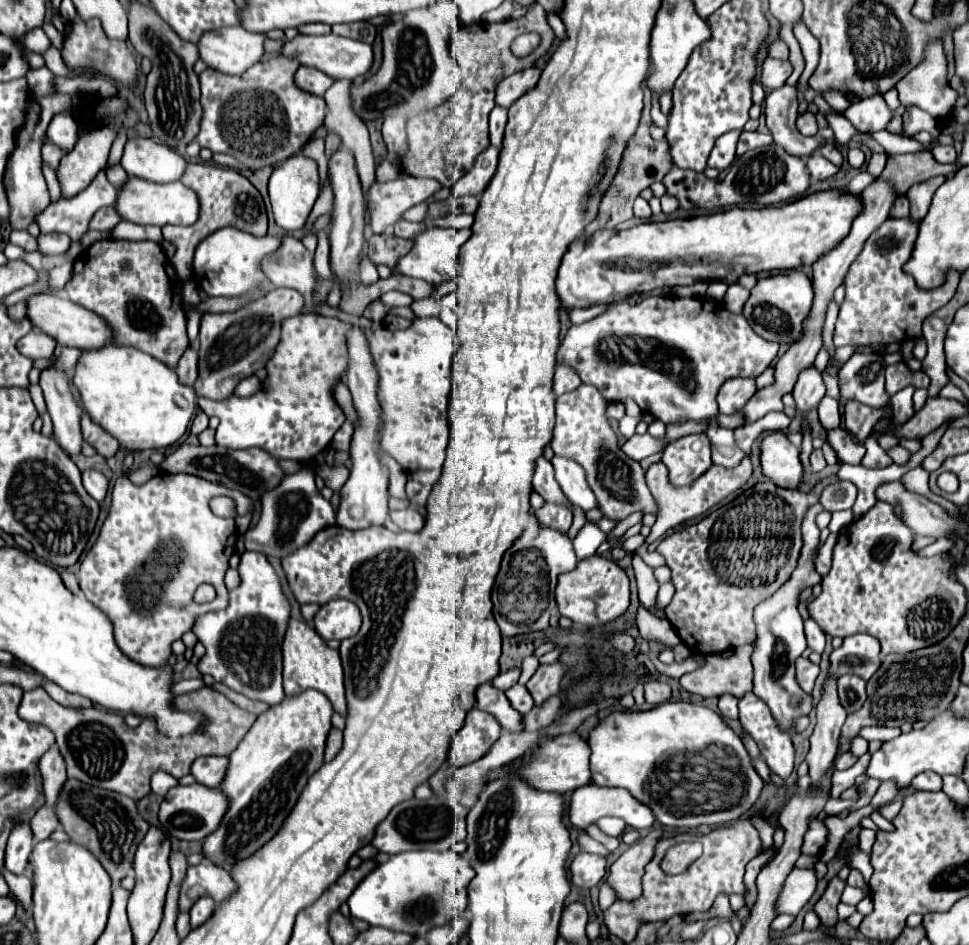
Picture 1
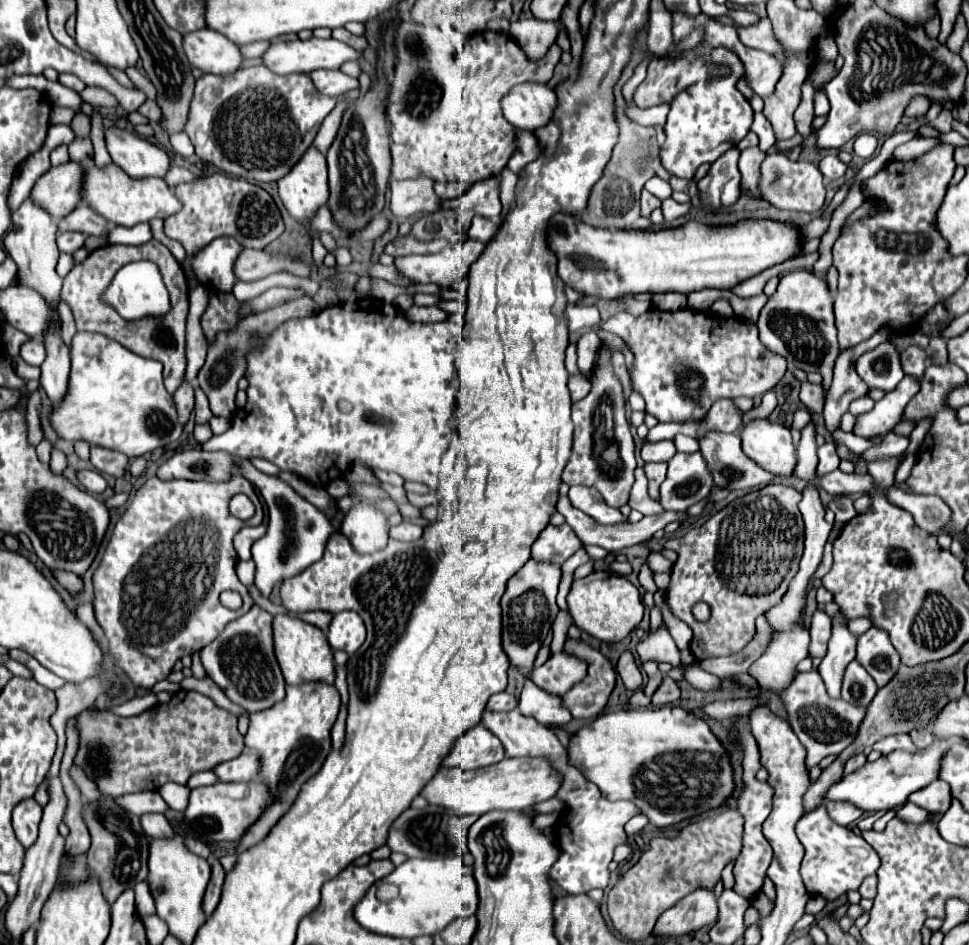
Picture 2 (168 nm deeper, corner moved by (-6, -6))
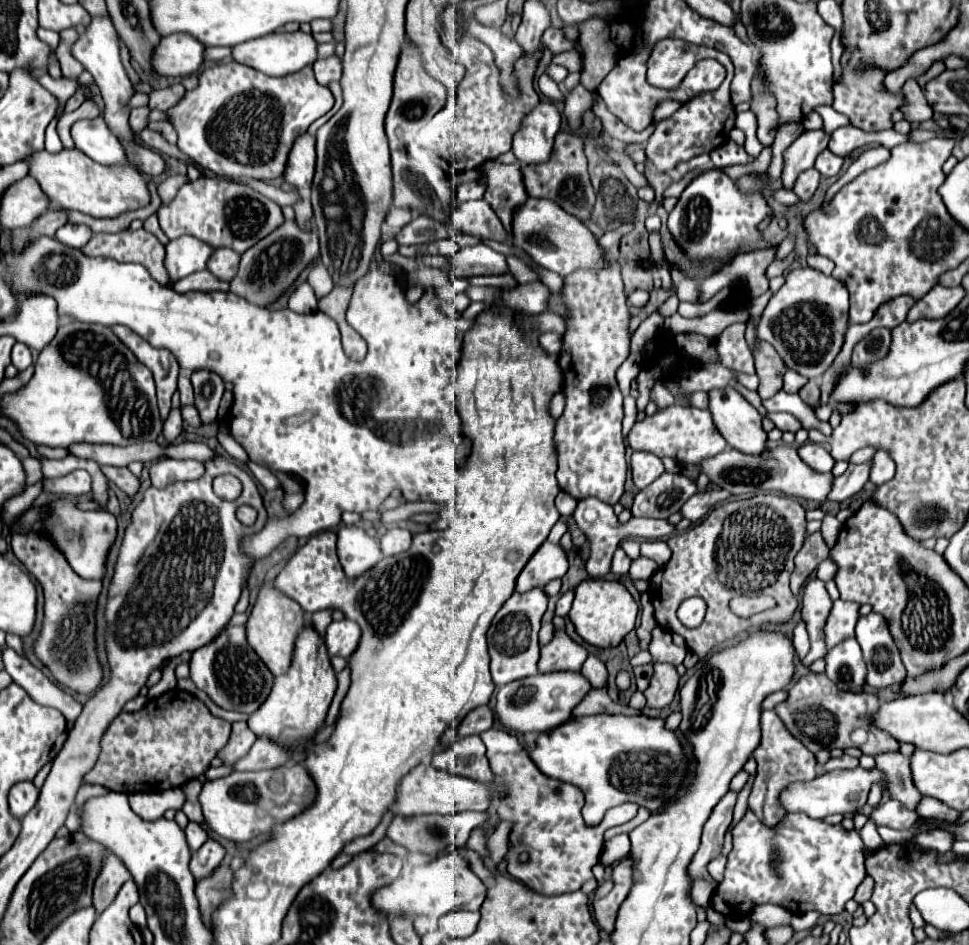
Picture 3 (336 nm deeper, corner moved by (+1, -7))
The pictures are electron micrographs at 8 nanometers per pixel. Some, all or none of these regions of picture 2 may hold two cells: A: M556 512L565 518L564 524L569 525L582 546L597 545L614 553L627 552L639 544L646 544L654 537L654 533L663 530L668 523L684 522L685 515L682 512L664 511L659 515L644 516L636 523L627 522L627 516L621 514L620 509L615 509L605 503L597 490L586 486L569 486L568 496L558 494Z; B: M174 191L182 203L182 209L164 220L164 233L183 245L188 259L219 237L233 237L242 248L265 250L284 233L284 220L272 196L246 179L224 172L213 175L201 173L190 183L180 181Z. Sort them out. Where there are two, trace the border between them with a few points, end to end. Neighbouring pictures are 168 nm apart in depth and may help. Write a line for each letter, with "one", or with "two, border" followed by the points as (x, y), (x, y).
A: two, border (568, 496), (568, 500), (575, 507), (596, 521), (603, 524), (626, 522)
B: one

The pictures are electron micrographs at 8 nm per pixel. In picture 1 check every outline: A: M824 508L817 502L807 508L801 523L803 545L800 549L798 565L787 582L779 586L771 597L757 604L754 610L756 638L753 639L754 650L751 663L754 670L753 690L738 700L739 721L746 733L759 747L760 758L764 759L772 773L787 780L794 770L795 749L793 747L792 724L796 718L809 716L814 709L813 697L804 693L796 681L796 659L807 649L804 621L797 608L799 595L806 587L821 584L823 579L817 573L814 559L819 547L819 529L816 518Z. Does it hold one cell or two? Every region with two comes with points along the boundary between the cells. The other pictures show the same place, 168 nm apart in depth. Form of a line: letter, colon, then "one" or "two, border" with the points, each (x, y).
A: two, border (752, 692), (763, 701), (776, 723), (791, 733)

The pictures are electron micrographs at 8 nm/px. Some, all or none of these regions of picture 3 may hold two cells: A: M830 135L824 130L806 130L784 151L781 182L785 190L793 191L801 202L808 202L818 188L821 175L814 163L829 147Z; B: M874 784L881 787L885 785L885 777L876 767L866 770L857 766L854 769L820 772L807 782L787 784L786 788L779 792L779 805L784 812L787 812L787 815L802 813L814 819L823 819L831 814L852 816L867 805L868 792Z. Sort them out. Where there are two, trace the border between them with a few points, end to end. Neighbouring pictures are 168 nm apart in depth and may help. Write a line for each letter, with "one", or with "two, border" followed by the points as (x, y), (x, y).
A: two, border (812, 167), (805, 169), (794, 180), (793, 190)
B: one

